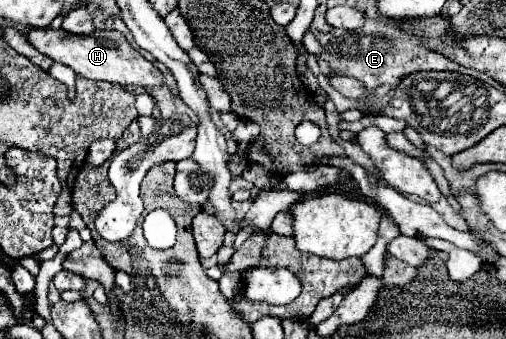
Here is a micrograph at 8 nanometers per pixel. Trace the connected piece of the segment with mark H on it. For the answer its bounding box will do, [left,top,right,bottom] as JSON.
[26,28,162,88]

